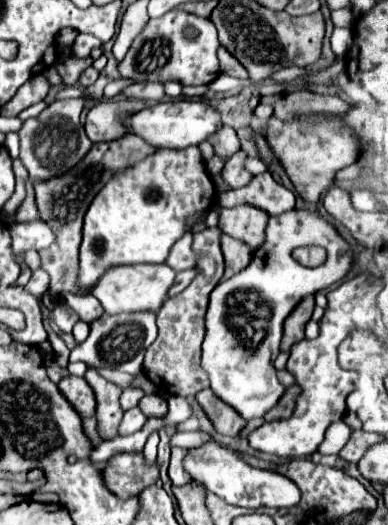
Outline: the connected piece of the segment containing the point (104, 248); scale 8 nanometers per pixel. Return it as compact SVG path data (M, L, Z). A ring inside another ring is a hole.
M198 146L184 150L156 150L142 162L118 170L92 200L82 230L80 286L88 292L104 268L120 264L160 264L172 244L184 236L186 218L212 206L214 182L204 168Z

